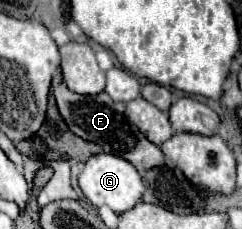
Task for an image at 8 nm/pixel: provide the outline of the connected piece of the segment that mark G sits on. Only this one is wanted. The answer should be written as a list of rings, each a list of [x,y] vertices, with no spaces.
[[[93,154],[87,162],[85,162],[85,168],[83,172],[79,174],[79,188],[83,192],[83,196],[93,204],[93,206],[109,206],[113,212],[125,212],[129,208],[133,208],[141,196],[143,196],[143,180],[139,176],[139,172],[135,170],[135,166],[125,160],[125,158],[119,158],[115,154]]]

